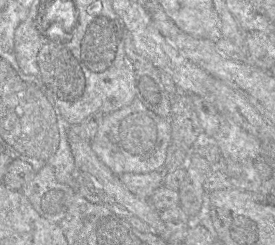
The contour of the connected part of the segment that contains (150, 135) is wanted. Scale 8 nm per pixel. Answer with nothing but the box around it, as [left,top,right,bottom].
[90,99,172,176]

